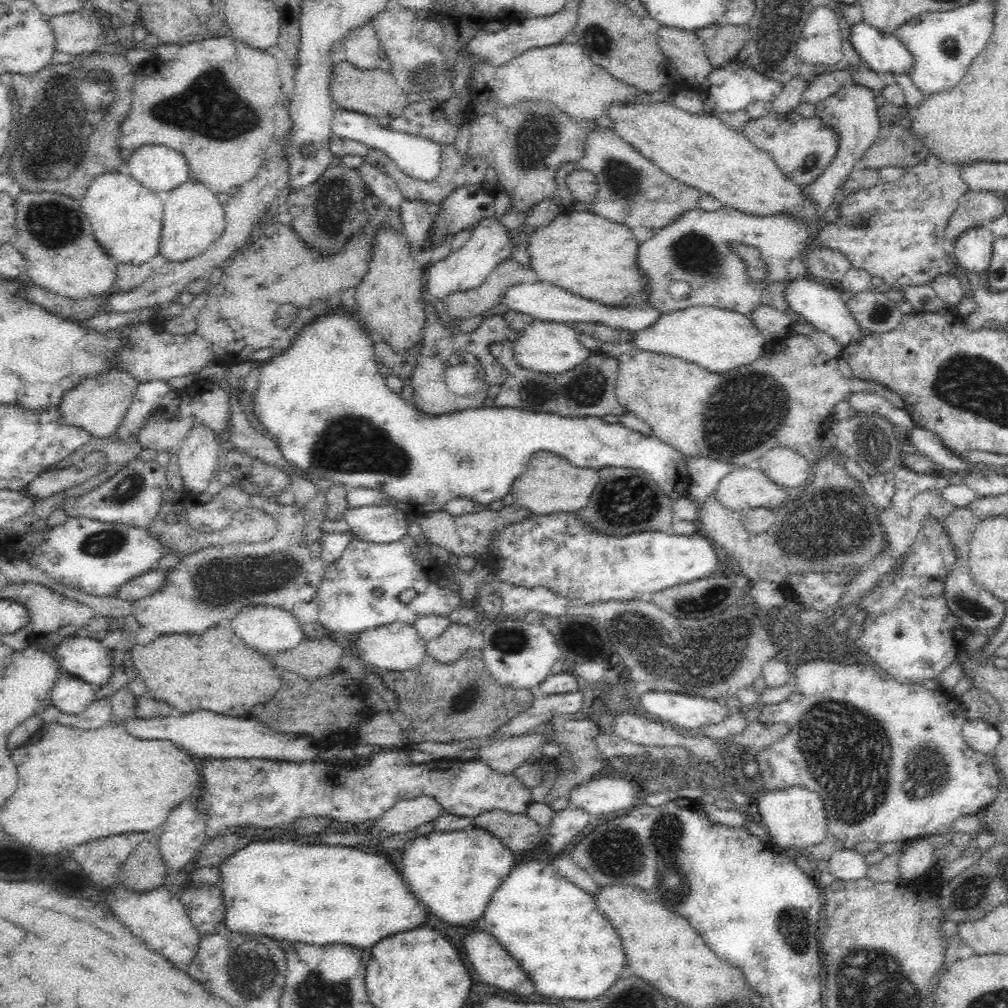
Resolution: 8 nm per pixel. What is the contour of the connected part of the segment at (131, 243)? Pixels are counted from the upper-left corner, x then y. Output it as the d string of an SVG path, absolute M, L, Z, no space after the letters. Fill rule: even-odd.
M117 172L94 177L81 200L97 242L118 263L140 265L158 255L163 214L160 198L131 175Z

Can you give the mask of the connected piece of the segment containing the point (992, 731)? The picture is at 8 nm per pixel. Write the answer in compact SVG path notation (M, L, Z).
M967 720L964 724L962 737L965 744L979 754L992 756L1001 739L1001 735L995 725L988 724L982 720Z

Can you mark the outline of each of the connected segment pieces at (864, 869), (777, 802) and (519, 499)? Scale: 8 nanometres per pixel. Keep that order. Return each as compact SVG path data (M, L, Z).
M839 849L827 857L827 873L831 873L838 880L860 880L867 876L869 864L866 856L856 850Z
M804 786L786 787L778 791L765 790L752 806L760 814L764 828L770 834L771 845L782 851L796 847L808 853L816 845L830 839L824 804L818 794L806 790Z
M542 451L533 454L525 473L514 481L510 493L514 502L532 515L577 513L576 510L582 510L588 504L598 478L596 469L578 468L562 455Z

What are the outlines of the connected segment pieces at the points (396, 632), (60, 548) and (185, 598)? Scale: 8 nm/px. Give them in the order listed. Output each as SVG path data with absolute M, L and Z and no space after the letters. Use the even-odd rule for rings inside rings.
M400 621L389 625L363 630L356 637L355 654L358 658L376 668L386 670L410 670L422 664L426 652L426 641L418 635L414 625L407 625Z
M69 517L65 522L42 530L24 532L18 536L4 538L6 550L12 552L14 560L21 559L27 564L39 568L57 583L70 588L76 588L86 594L94 596L112 596L118 592L122 584L130 578L144 574L155 566L164 556L166 549L160 545L158 539L148 534L147 527L130 527L120 523L97 522L86 517Z
M236 480L236 485L223 488L217 495L206 496L203 503L197 506L194 504L194 508L190 508L190 506L186 508L186 503L182 504L185 510L185 520L196 531L218 532L229 526L234 512L236 513L244 507L256 507L261 512L272 516L272 519L277 522L276 534L264 542L206 546L206 548L200 548L200 550L182 556L179 562L166 570L166 578L159 590L132 602L131 614L138 625L152 625L158 637L169 634L202 634L209 628L215 627L220 620L222 620L222 624L229 623L239 610L248 605L275 606L292 612L297 602L310 602L315 599L322 577L326 574L327 566L320 556L316 556L311 551L304 540L306 520L303 510L288 503L288 498L279 498L270 492L252 495L248 491L244 491L238 483L240 481Z

